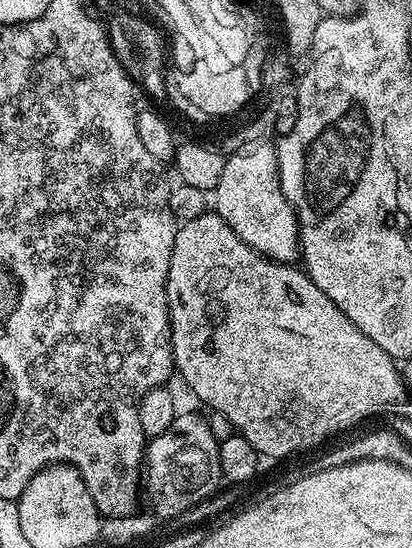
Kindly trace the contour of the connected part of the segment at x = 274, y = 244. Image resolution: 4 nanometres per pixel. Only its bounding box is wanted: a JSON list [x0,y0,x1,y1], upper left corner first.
[212,140,299,263]

